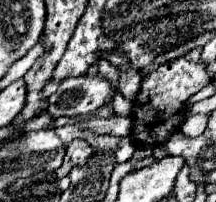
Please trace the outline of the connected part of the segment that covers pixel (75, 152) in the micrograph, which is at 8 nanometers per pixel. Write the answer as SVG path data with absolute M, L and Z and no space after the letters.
M81 138L71 140L71 142L67 144L65 160L63 160L61 168L57 168L55 176L57 176L57 178L67 176L67 174L71 172L71 168L73 168L73 166L77 166L77 164L81 164L81 162L85 164L85 162L87 162L85 158L89 158L89 156L91 156L91 152L93 152L93 148L87 144L87 140L81 140Z

